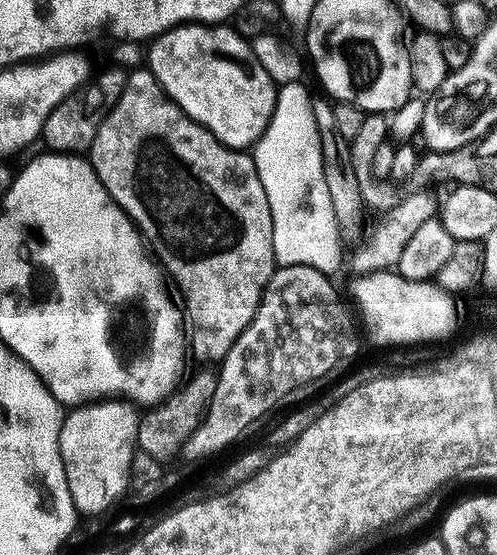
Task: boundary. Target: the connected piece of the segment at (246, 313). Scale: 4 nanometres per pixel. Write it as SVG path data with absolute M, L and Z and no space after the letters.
M132 70L128 72L128 81L122 90L122 98L118 98L118 102L112 107L110 114L102 122L102 126L94 138L90 149L90 163L98 174L102 186L106 186L106 190L114 198L114 202L118 202L120 209L139 228L140 235L150 245L155 259L159 261L165 273L170 277L178 296L178 291L180 291L179 299L182 301L182 311L186 317L187 327L190 329L186 340L190 345L191 359L193 356L200 363L197 365L200 366L219 365L220 361L226 358L226 354L230 354L230 348L238 342L241 334L250 326L260 305L260 300L264 296L264 288L278 267L274 254L274 222L270 218L270 202L266 202L266 190L262 190L262 178L258 178L255 159L247 151L223 144L211 130L203 128L196 120L191 120L174 101L165 96L164 89L160 87L152 72L147 70L134 72Z

